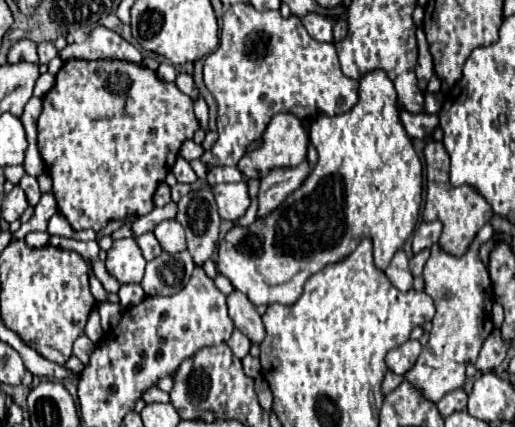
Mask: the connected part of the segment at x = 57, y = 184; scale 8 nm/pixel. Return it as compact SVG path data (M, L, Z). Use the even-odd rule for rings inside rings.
M68 60L64 62L64 66L60 68L60 72L56 74L56 82L52 86L52 90L44 96L44 108L42 108L42 114L38 118L38 138L36 138L36 146L38 146L38 152L44 160L44 172L52 178L52 194L56 198L56 204L58 204L58 212L70 222L70 226L74 230L102 230L110 220L120 220L120 218L126 218L130 214L148 214L154 204L152 204L152 196L158 188L160 182L164 182L166 174L172 170L172 164L176 162L176 156L180 152L180 146L184 140L192 138L194 132L198 130L198 120L194 116L194 108L192 108L192 100L182 94L178 90L176 84L168 84L168 82L162 82L156 72L144 68L144 66L138 66L138 64L128 64L124 60L98 60L98 62L88 62L88 60Z

